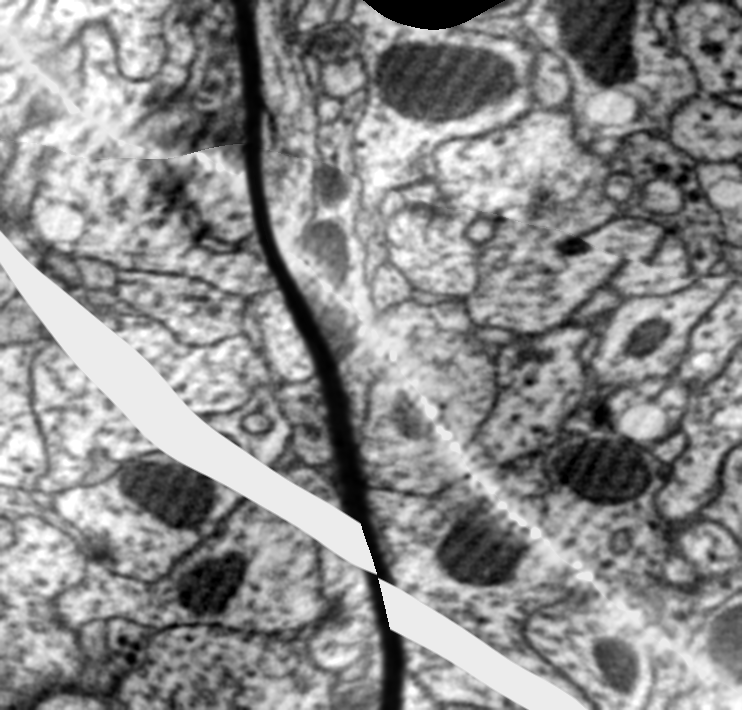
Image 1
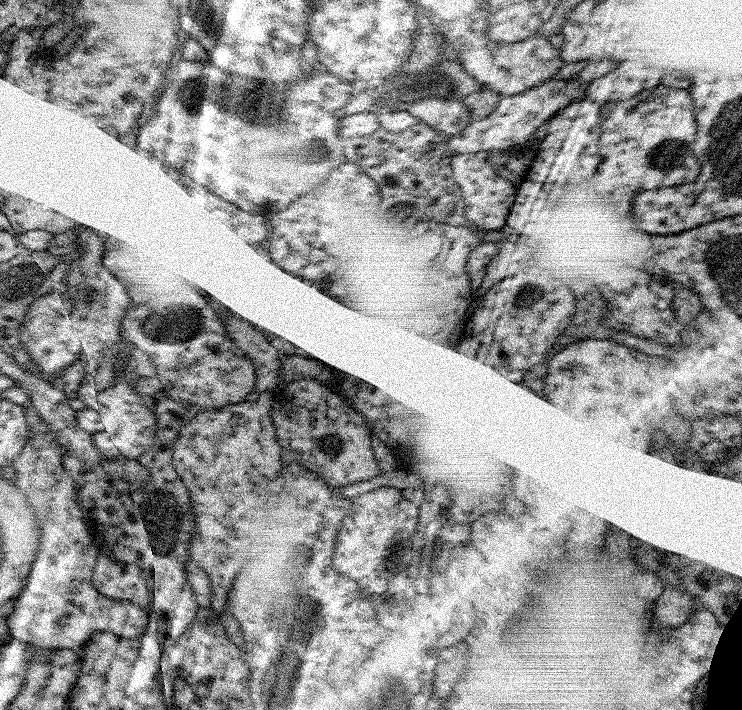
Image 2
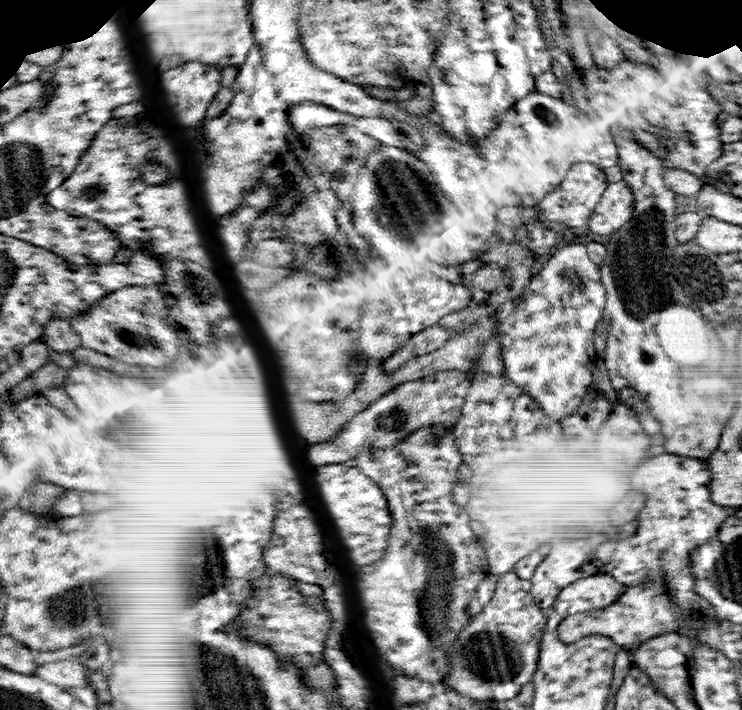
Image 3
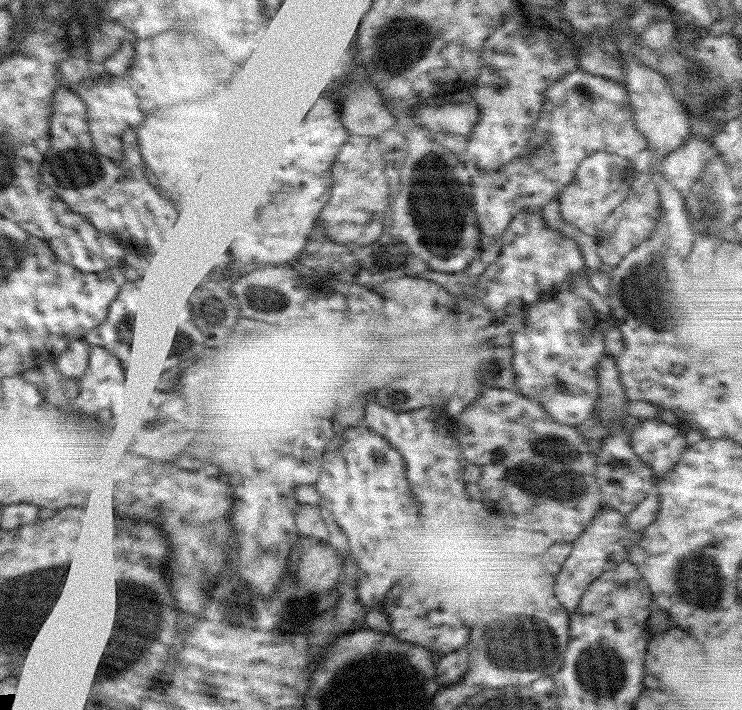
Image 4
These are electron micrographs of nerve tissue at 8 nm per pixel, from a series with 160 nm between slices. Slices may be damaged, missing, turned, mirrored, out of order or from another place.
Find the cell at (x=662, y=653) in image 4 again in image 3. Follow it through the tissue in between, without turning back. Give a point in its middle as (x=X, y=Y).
(x=666, y=658)

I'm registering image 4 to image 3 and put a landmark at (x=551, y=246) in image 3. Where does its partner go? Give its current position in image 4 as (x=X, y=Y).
(x=558, y=261)

